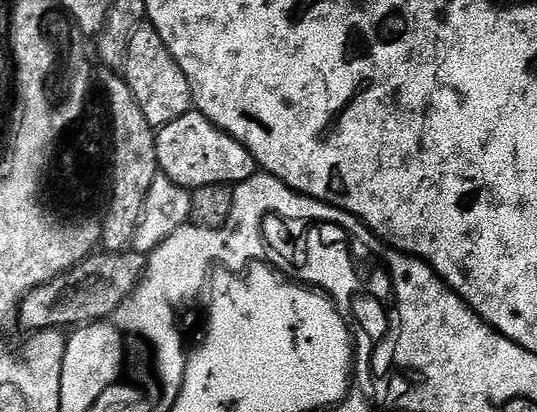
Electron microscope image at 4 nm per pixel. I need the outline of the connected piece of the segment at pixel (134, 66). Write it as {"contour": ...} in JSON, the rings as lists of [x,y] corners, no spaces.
{"contour":[[[150,24],[139,25],[128,40],[127,63],[123,72],[129,88],[145,118],[154,128],[166,128],[170,122],[185,116],[192,109],[191,85],[181,72],[177,60]]]}

